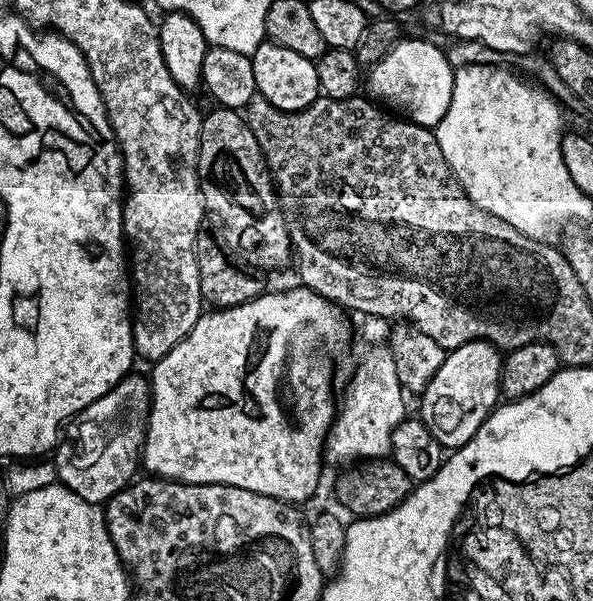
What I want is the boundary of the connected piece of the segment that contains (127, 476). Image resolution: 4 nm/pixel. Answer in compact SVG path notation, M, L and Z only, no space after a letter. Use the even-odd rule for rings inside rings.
M133 376L122 377L119 384L107 391L107 395L95 399L95 403L91 403L82 413L78 413L75 419L70 420L55 449L57 481L75 491L75 495L87 499L92 505L101 505L114 497L120 489L124 489L134 480L133 472L139 469L141 449L145 445L145 426L149 419L151 385L146 378L144 381L141 377Z

